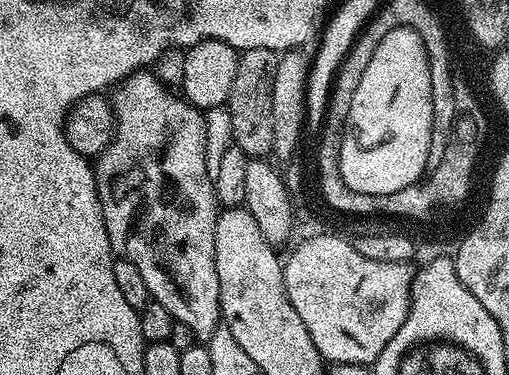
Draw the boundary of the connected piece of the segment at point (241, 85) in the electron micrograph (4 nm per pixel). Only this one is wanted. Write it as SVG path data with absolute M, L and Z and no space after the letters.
M247 48L238 57L236 79L228 101L231 116L233 147L246 153L250 158L266 158L274 147L274 127L272 126L272 82L276 53L267 48Z

